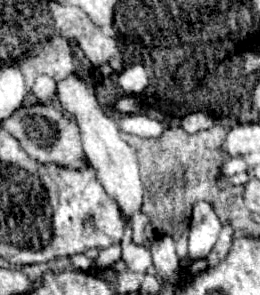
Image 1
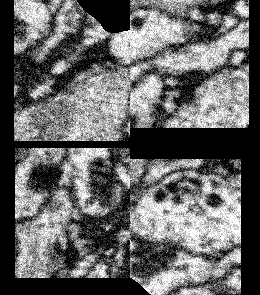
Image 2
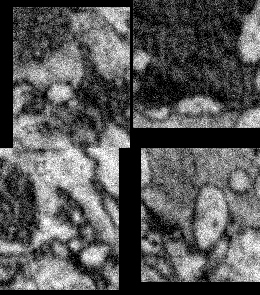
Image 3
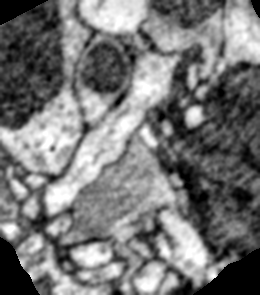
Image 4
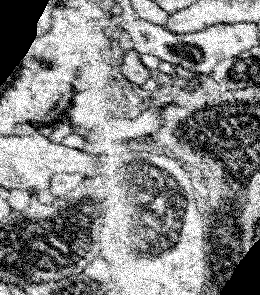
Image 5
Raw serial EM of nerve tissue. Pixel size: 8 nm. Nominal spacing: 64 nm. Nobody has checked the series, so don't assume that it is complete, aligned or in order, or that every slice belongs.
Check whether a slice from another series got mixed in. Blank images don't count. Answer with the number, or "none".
5

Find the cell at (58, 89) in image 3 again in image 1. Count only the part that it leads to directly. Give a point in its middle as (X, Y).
(44, 88)

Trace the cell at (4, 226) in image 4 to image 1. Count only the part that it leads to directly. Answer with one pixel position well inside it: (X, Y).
(150, 287)

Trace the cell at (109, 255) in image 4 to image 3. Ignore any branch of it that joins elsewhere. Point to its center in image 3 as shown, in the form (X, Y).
(212, 217)

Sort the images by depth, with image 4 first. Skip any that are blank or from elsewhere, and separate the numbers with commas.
4, 1, 3, 2

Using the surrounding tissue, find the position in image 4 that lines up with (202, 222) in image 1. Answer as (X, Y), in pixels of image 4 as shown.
(98, 246)

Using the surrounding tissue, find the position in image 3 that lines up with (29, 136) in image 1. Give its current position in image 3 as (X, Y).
(42, 143)

